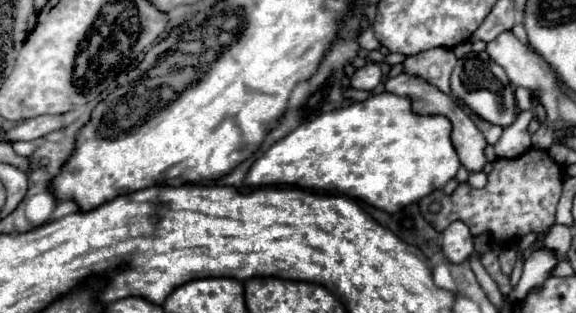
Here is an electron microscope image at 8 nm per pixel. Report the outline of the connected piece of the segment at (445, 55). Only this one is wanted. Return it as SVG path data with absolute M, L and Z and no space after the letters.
M437 47L429 49L419 55L411 55L403 61L403 69L407 75L415 75L425 79L427 83L435 85L443 93L451 95L451 73L457 63L457 57L451 49L447 47Z

